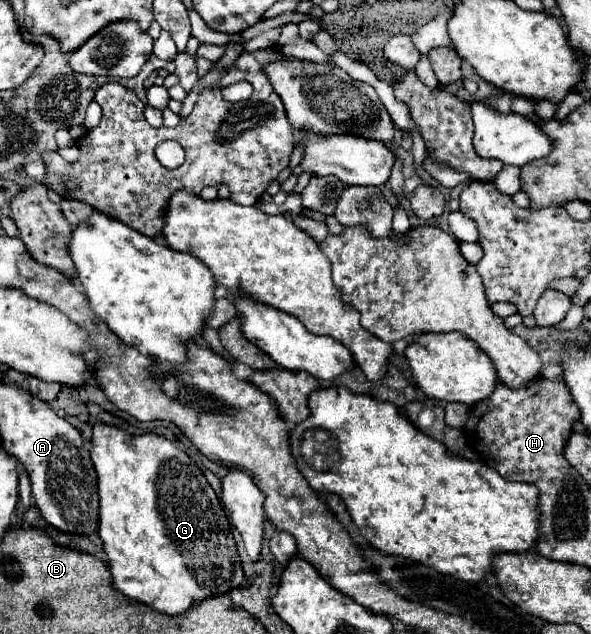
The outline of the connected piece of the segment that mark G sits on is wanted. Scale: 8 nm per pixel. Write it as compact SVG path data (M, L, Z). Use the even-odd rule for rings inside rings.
M95 425L91 459L99 479L99 537L103 539L109 555L115 589L137 603L173 617L183 615L193 603L213 595L231 593L235 587L243 585L245 575L229 519L203 471L187 457L185 451L159 435L149 433L135 437L111 425Z

